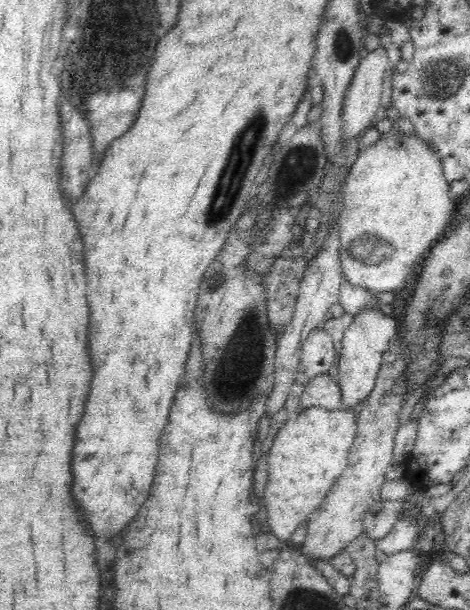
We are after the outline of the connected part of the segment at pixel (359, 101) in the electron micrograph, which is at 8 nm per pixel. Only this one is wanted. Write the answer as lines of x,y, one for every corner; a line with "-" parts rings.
381,45
375,50
369,51
367,56
361,59
357,70
355,70
355,76
353,76
353,80
345,92
345,98
343,98
344,142
358,140
365,129
372,127
374,116
381,106
383,78
385,78
385,72
390,68
387,50

